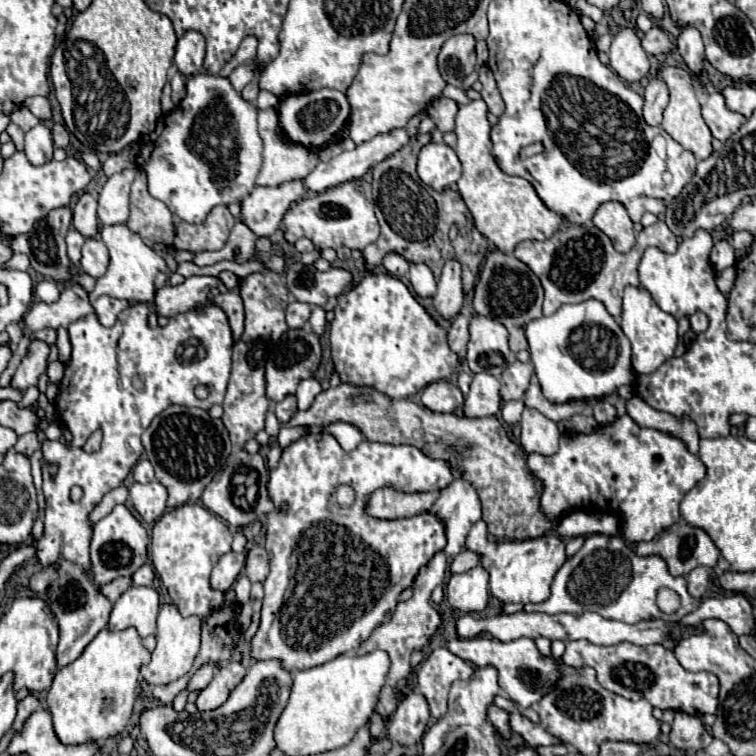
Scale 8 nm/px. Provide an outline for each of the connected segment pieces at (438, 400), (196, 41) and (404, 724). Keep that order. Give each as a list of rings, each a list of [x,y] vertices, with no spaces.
[[[438,380],[422,390],[422,404],[432,412],[454,412],[464,404],[464,394],[456,384]]]
[[[190,30],[182,38],[178,38],[174,64],[184,76],[202,72],[202,60],[204,60],[204,36],[200,32]]]
[[[410,688],[404,692],[394,716],[388,722],[388,736],[404,746],[414,746],[422,740],[430,722],[430,708],[422,692]]]

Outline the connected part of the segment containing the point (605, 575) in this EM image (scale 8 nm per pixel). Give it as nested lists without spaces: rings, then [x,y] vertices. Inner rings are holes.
[[[592,534],[584,546],[564,562],[552,582],[552,594],[540,604],[526,604],[526,612],[546,614],[574,614],[596,612],[608,620],[636,624],[638,620],[682,620],[686,614],[696,610],[700,600],[686,592],[686,578],[672,576],[666,562],[660,556],[638,556],[634,548],[622,536]],[[660,588],[672,588],[680,594],[682,606],[676,614],[664,614],[654,604],[654,596]]]

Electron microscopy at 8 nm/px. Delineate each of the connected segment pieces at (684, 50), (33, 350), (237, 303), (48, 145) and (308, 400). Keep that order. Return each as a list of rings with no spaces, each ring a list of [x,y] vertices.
[[[686,26],[680,30],[678,36],[678,52],[686,60],[688,68],[694,74],[702,72],[702,62],[704,62],[704,44],[700,38],[700,32],[694,26]]]
[[[34,340],[30,344],[30,348],[28,348],[28,354],[22,358],[20,366],[16,368],[10,386],[14,390],[20,390],[20,392],[24,392],[30,386],[36,386],[40,374],[46,372],[46,366],[48,366],[46,358],[48,358],[48,354],[50,354],[48,344]]]
[[[236,292],[218,294],[216,298],[212,298],[212,304],[218,304],[226,312],[226,316],[230,320],[234,342],[240,340],[240,334],[244,330],[244,306],[242,306],[240,294],[236,294]]]
[[[38,124],[26,132],[24,152],[32,164],[44,164],[46,160],[50,160],[52,150],[54,150],[54,142],[50,128],[46,124]]]
[[[310,376],[310,380],[302,380],[302,384],[298,386],[296,398],[298,398],[298,410],[308,410],[316,398],[316,394],[322,392],[320,380],[316,376]]]

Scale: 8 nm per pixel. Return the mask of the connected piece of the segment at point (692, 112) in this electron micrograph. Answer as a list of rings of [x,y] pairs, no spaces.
[[[662,66],[658,76],[666,82],[668,90],[670,90],[670,104],[664,110],[664,120],[662,120],[662,128],[678,142],[682,144],[686,150],[690,150],[698,160],[704,160],[706,156],[712,154],[712,134],[710,128],[706,126],[702,114],[700,114],[700,102],[696,98],[696,90],[692,86],[692,78],[686,70],[678,68],[678,66]]]

